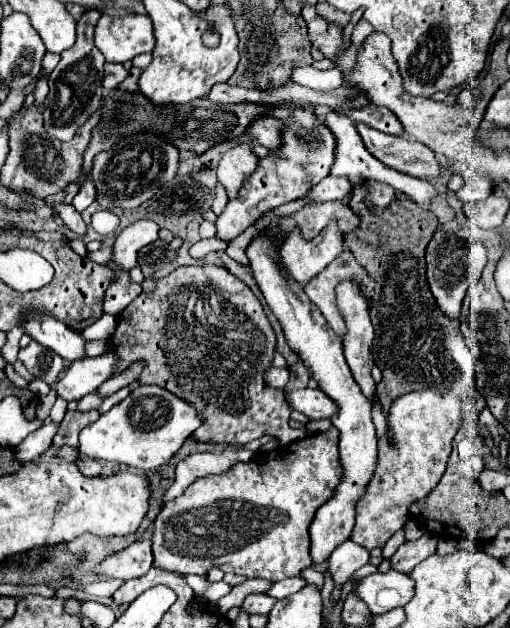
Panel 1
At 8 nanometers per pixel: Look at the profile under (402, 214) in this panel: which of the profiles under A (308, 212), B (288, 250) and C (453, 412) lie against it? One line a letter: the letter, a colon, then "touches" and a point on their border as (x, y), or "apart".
A: touches (357, 219)
B: touches (344, 242)
C: touches (410, 391)

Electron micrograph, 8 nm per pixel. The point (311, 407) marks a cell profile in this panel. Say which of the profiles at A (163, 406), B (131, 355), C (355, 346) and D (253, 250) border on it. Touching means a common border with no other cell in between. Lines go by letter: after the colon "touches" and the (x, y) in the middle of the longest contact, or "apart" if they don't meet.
A: apart
B: touches (287, 401)
C: apart
D: touches (332, 399)

